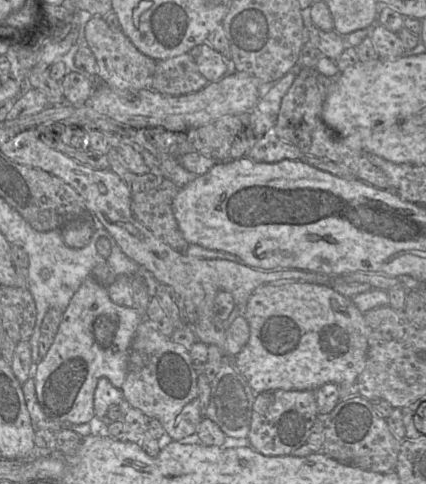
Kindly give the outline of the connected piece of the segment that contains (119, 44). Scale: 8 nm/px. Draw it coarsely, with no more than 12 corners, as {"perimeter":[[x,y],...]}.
{"perimeter":[[103,17],[83,25],[100,82],[150,88],[156,61]]}

